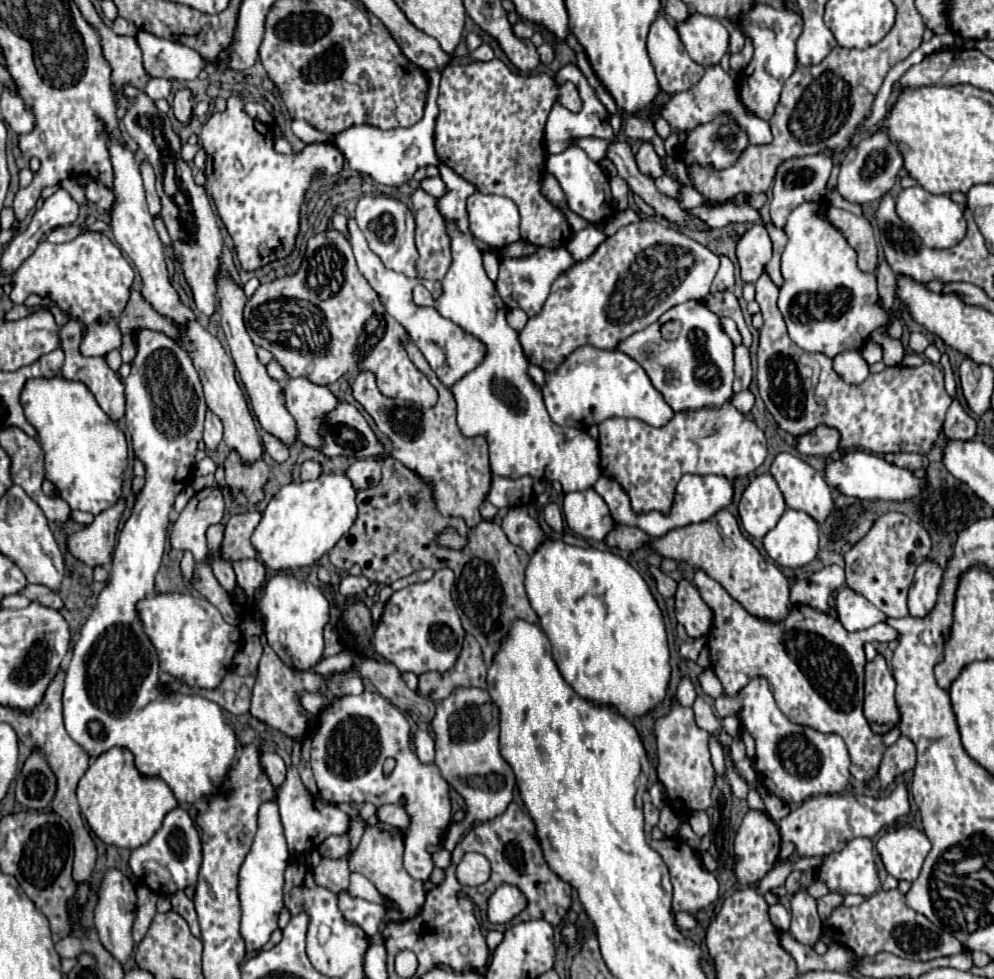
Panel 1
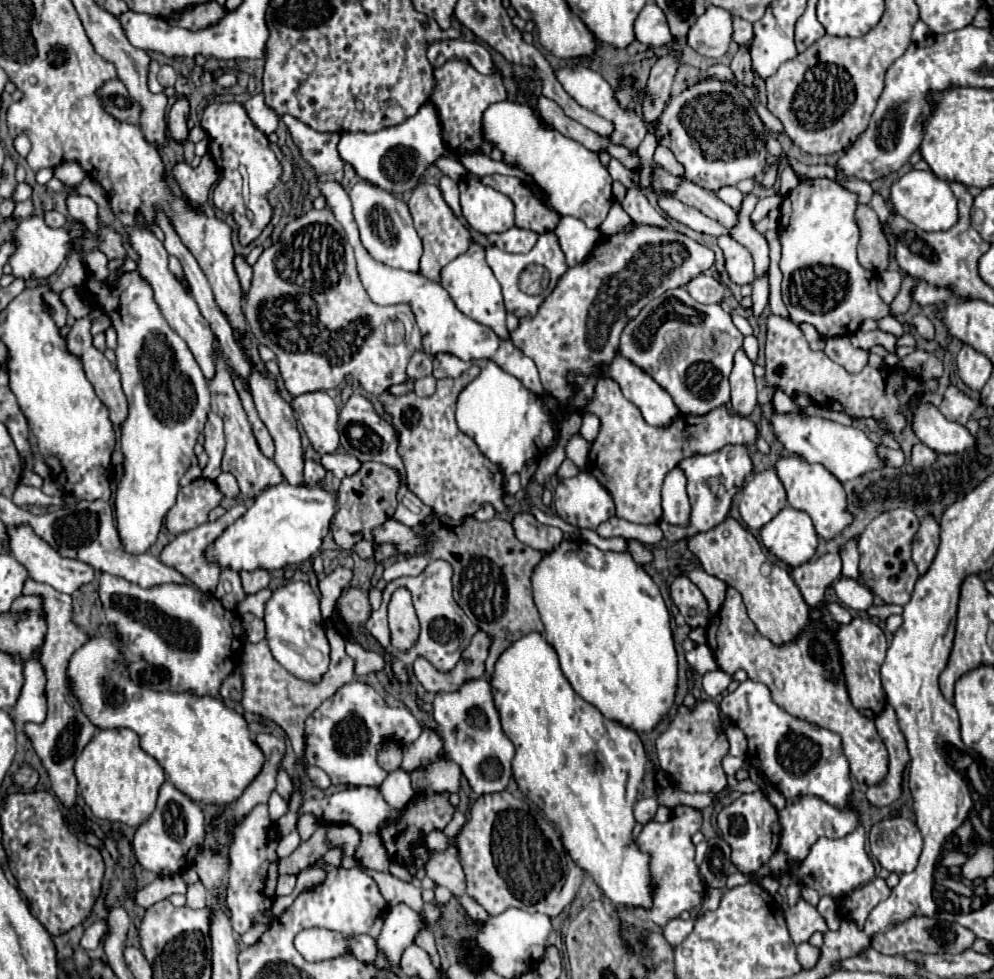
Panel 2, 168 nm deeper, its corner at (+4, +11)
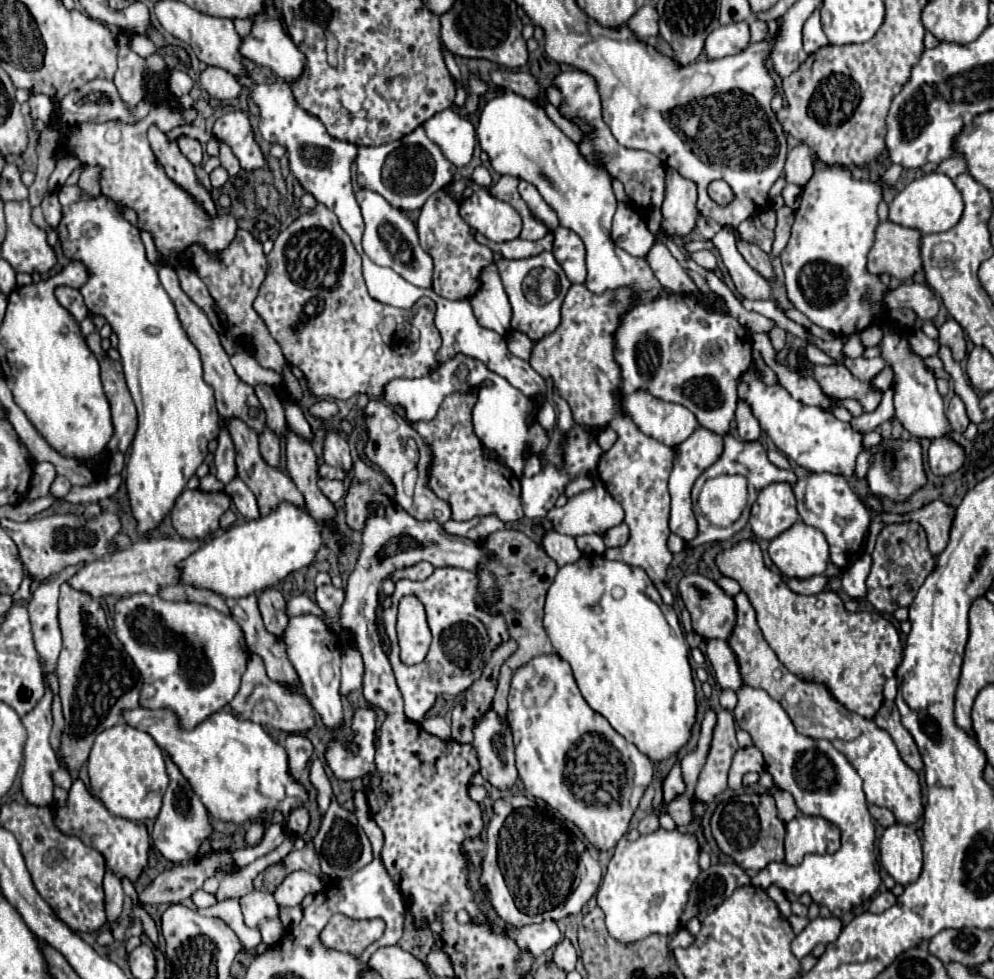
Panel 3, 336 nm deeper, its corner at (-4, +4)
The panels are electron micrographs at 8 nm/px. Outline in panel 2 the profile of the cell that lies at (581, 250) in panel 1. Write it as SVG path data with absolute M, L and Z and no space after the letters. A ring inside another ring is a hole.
M562 216L558 220L558 226L554 228L554 234L560 242L560 248L566 256L566 264L570 268L586 262L596 240L600 238L598 230L586 228L586 224L582 224L582 220L572 218L572 216Z

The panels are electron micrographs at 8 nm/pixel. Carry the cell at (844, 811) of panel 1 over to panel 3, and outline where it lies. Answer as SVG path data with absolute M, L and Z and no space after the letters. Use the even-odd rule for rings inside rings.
M802 815L786 823L788 865L800 865L806 853L834 853L840 846L840 829L824 817Z

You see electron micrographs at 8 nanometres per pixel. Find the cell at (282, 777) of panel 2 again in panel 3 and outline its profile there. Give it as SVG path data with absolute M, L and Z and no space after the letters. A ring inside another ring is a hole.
M294 807L286 817L286 829L292 837L302 837L308 829L308 811L304 807Z

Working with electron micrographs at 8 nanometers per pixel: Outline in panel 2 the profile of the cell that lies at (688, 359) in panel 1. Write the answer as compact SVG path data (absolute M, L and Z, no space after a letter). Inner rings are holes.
M674 288L654 298L626 324L620 354L652 376L674 398L682 414L702 416L730 402L728 376L742 338L720 304L698 304L686 288Z

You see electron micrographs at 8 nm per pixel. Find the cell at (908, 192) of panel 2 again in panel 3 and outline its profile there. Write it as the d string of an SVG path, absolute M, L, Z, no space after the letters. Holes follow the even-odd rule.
M928 173L912 181L904 191L900 191L894 197L892 203L900 209L900 225L918 229L922 233L942 233L952 229L960 221L962 209L964 209L960 191L952 183L952 179L942 173Z

